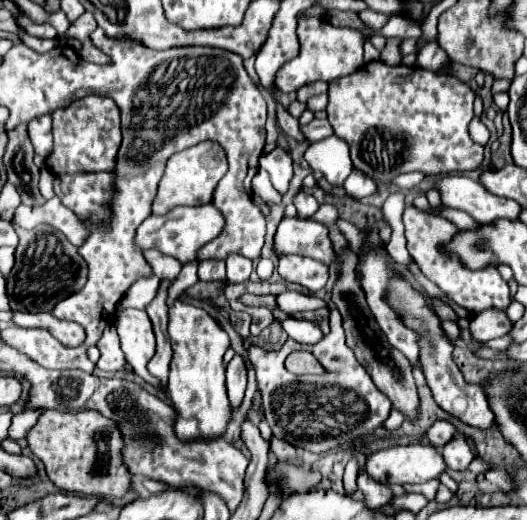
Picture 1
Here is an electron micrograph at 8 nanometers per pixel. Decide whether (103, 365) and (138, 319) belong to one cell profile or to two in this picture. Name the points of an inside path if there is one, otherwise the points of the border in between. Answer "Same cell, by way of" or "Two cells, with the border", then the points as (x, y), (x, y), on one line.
Two cells, with the border (115, 324), (116, 331), (118, 331), (118, 335), (120, 336), (120, 345), (122, 351), (124, 352), (125, 360), (127, 361), (127, 363)

